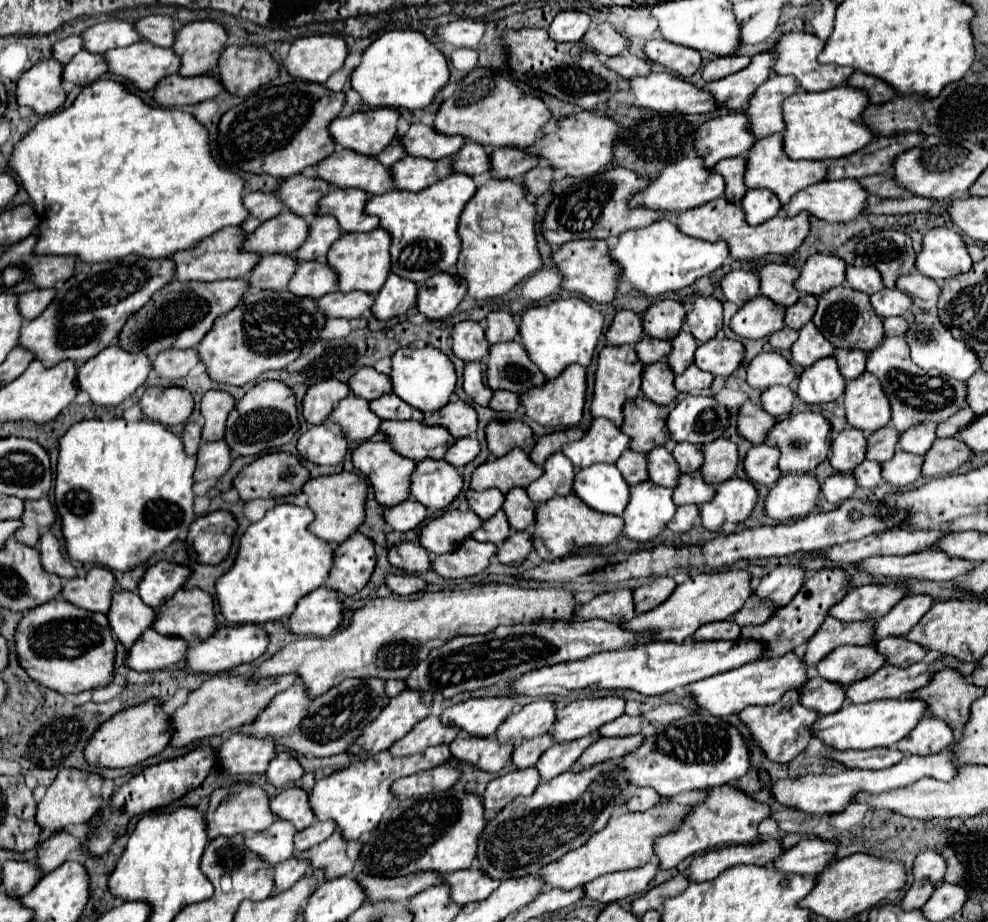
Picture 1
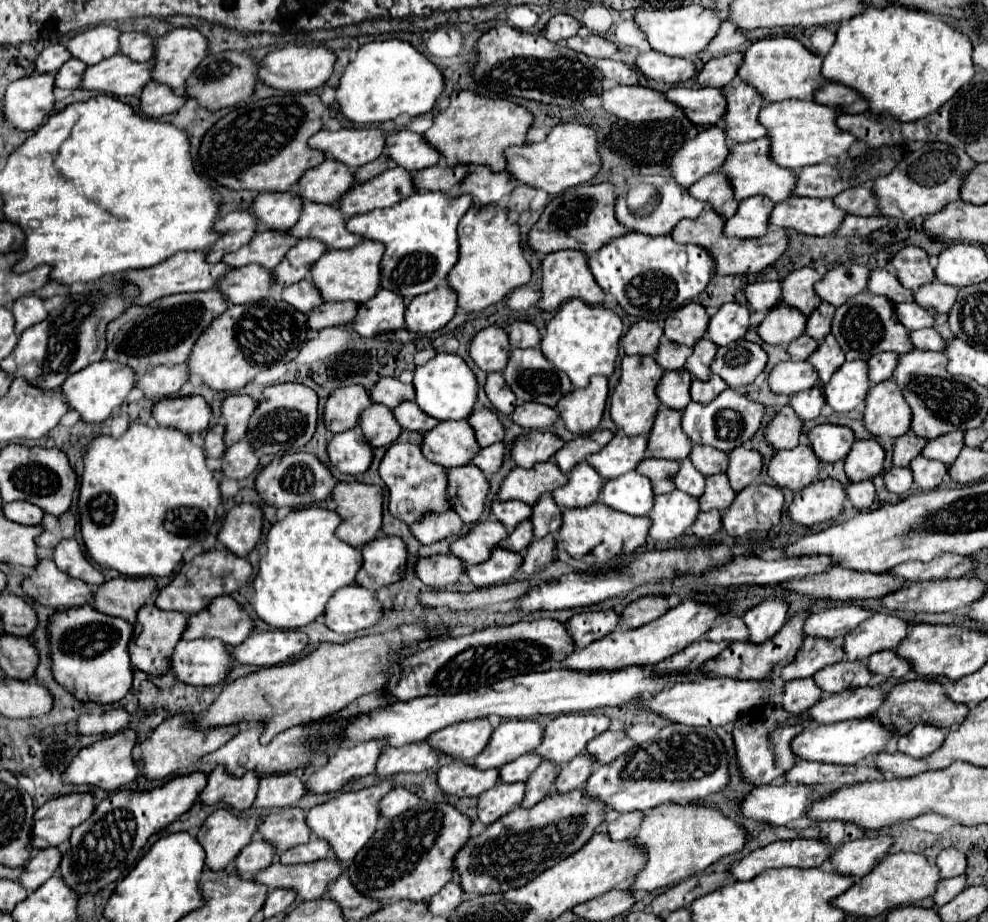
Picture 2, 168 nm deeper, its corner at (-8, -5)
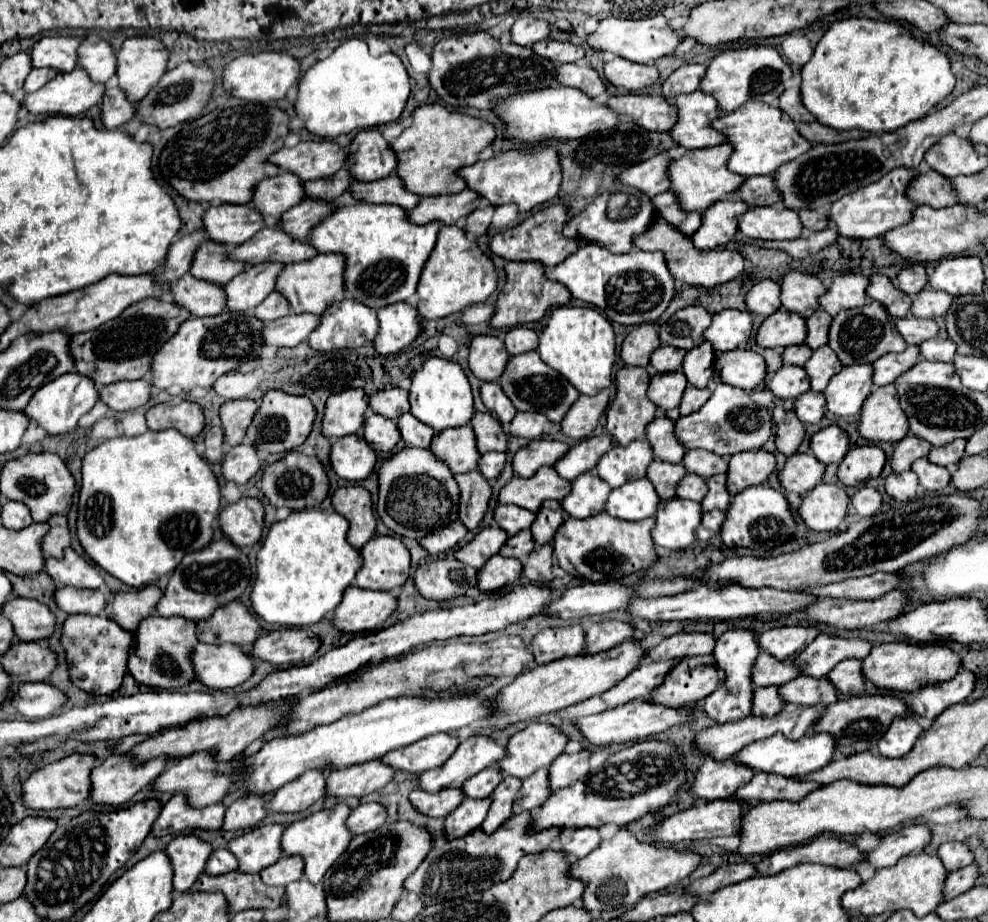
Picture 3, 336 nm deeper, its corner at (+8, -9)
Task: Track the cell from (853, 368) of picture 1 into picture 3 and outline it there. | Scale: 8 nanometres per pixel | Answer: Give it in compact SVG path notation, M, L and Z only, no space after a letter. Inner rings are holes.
M908 345L904 353L888 353L880 361L874 363L874 383L880 385L890 385L894 383L904 371L914 367L920 361L920 347L918 345Z

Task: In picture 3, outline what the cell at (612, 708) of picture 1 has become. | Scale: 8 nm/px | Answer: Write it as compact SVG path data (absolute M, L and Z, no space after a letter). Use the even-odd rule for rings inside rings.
M530 723L510 737L506 755L496 767L516 779L526 779L540 767L548 767L566 747L566 735L546 723Z

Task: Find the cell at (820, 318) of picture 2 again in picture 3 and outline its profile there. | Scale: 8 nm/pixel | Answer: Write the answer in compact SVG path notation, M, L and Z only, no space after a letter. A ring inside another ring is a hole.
M818 309L818 311L814 311L812 317L808 317L806 345L810 349L818 349L818 347L828 343L828 327L830 327L830 323L832 323L832 317L824 309Z

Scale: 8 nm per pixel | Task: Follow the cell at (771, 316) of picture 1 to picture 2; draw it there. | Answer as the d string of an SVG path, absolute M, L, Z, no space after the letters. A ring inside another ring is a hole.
M776 305L768 311L764 321L758 325L758 335L768 345L784 345L798 339L804 333L806 315L790 305Z

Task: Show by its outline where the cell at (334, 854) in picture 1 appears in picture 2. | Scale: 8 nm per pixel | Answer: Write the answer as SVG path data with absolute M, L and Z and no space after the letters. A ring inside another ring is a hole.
M336 857L320 859L314 863L302 863L302 865L282 865L272 863L272 867L260 871L254 881L274 887L292 887L296 893L310 901L320 899L328 893L328 885L338 879L342 873L342 865Z

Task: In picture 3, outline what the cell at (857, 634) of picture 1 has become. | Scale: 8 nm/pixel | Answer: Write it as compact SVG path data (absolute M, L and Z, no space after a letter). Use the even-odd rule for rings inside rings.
M760 651L760 655L756 657L752 665L752 685L754 687L768 687L768 685L778 687L798 675L800 671L792 667L792 661L772 659L772 655L764 655L764 651Z

